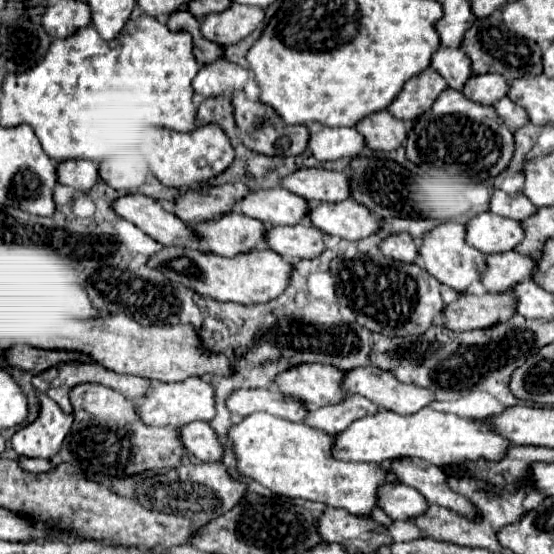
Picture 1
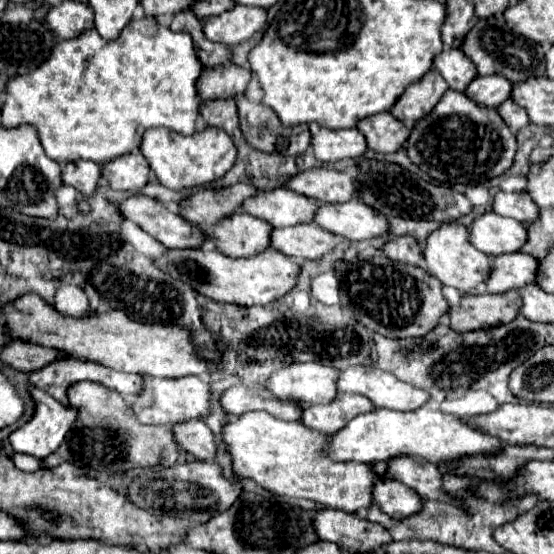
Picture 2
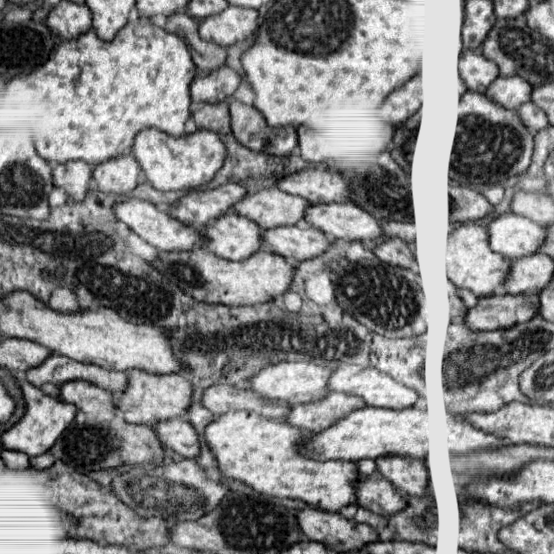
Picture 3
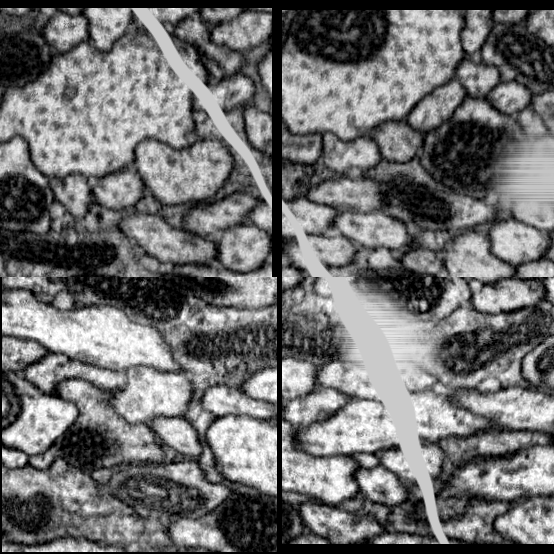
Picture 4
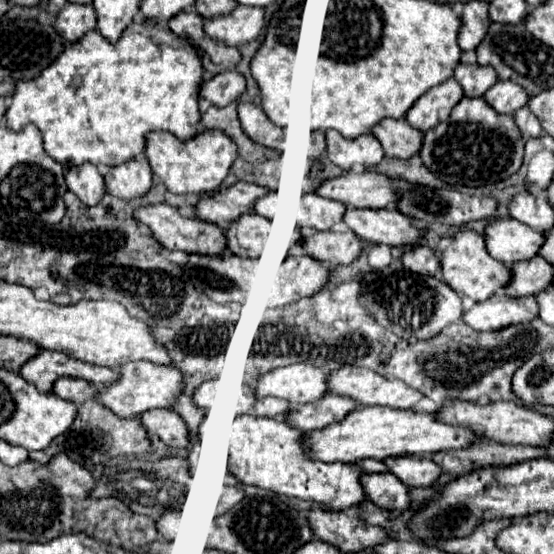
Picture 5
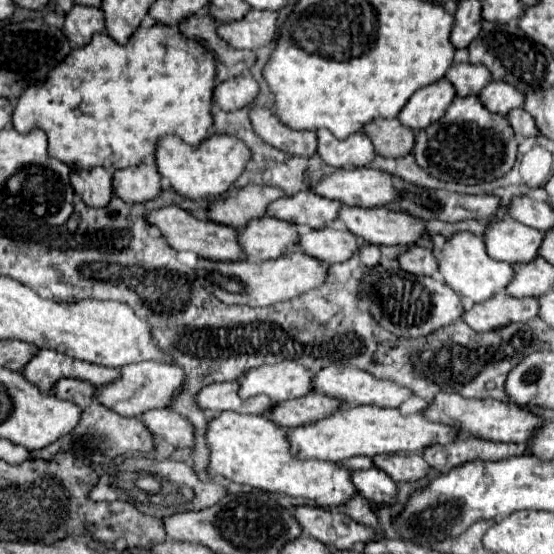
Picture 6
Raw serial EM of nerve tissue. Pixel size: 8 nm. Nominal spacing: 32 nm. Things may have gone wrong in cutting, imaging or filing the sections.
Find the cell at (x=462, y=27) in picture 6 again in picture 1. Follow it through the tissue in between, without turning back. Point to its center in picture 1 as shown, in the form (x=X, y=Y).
(x=458, y=15)

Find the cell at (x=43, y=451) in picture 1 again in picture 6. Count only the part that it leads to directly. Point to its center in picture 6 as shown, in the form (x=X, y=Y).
(x=37, y=420)

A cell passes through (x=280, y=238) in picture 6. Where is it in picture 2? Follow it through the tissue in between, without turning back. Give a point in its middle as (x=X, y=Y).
(x=240, y=236)

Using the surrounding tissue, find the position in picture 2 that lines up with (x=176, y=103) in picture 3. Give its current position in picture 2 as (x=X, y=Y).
(x=185, y=103)

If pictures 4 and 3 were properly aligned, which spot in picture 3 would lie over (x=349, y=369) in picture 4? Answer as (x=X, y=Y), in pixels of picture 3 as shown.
(x=356, y=373)

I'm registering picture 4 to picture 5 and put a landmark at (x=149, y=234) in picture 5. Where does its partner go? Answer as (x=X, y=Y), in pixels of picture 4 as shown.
(x=141, y=246)

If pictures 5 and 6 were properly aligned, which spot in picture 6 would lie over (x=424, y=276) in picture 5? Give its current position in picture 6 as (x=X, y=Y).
(x=418, y=274)

